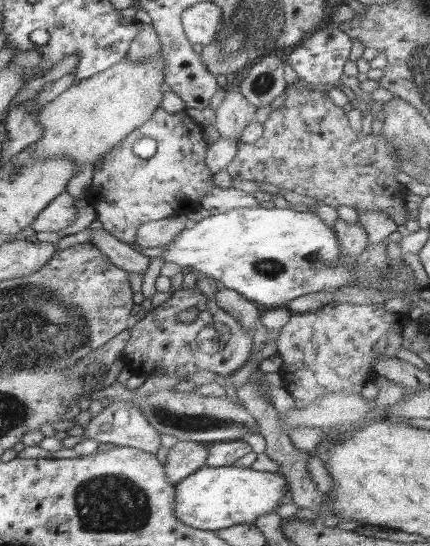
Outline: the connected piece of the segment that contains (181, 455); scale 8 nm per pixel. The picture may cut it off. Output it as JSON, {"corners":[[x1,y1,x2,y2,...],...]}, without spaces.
{"corners":[[178,441,169,448,166,461,163,463,167,481,175,486,194,471,206,466,207,456,208,444]]}

